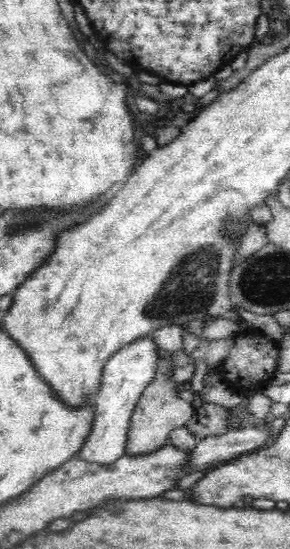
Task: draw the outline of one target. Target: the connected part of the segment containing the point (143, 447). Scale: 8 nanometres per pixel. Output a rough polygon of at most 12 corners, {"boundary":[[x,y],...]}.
{"boundary":[[165,351],[130,418],[127,455],[170,443],[169,433],[193,417],[175,393]]}

